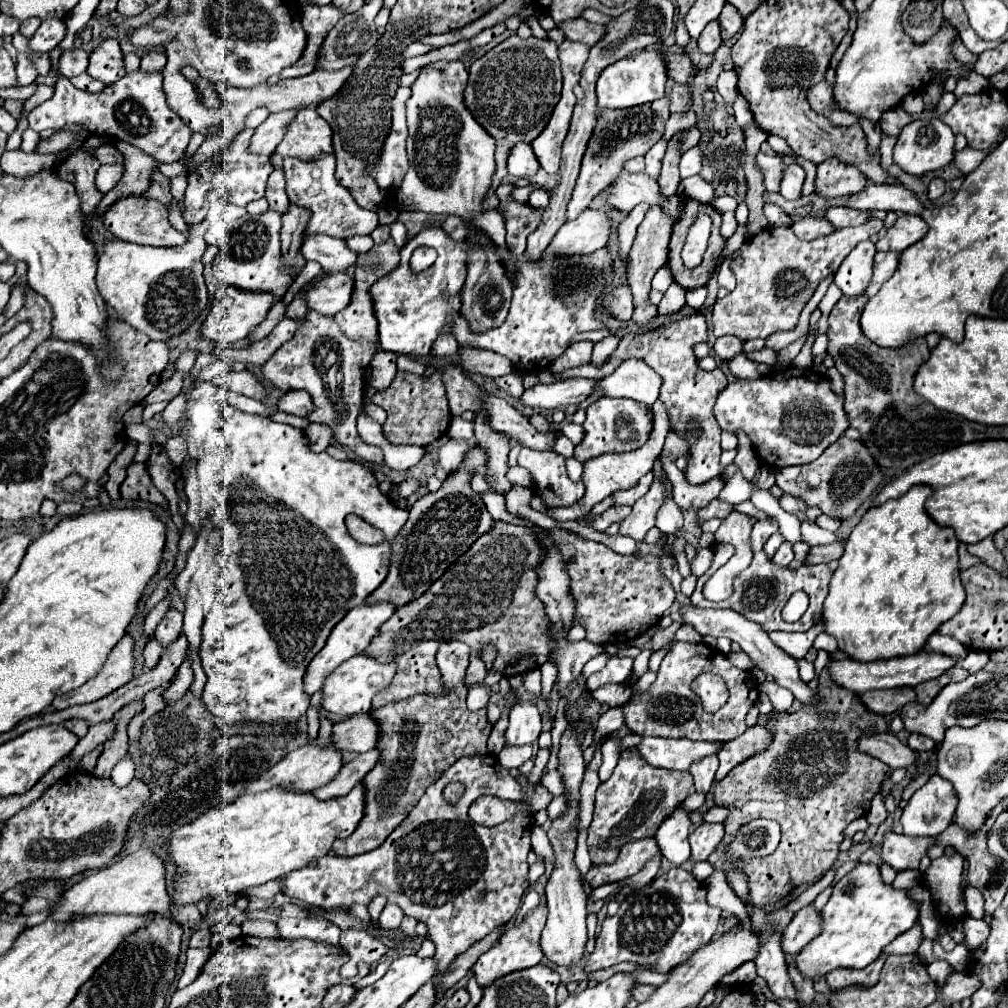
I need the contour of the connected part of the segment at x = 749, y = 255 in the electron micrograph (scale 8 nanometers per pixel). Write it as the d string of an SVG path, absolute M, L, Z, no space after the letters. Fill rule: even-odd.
M874 218L856 228L842 228L830 236L804 242L794 236L790 228L768 226L750 240L746 240L738 256L732 258L730 270L736 276L736 288L712 308L712 334L724 336L732 334L740 340L750 338L768 338L774 332L794 330L798 316L806 302L812 298L816 286L830 272L836 272L844 258L854 250L862 240L868 240L872 234L878 234L882 220Z

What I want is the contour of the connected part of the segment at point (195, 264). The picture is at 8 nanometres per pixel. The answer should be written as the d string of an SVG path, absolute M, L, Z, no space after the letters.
M206 222L190 226L188 242L174 248L140 246L118 238L104 244L104 252L98 256L96 284L120 320L144 332L150 340L164 342L184 332L200 316L208 302L208 290L202 278L204 266L200 260L206 250L206 228Z

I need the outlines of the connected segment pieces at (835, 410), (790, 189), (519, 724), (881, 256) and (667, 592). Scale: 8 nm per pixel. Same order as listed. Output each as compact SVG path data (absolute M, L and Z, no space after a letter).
M790 366L788 370L776 370L774 374L762 376L758 380L737 379L728 384L716 400L714 414L722 430L728 432L736 432L738 428L744 430L764 464L772 468L784 468L784 466L798 466L816 460L830 444L834 444L838 438L844 436L844 432L850 428L850 422L846 418L842 402L844 396L834 394L830 382L824 376L816 374L810 368L800 370L796 366Z
M782 154L782 160L784 160L784 174L782 174L782 182L780 182L780 194L788 200L796 200L796 198L800 198L800 190L802 190L806 172L794 160L794 156Z
M518 702L510 710L510 726L506 730L508 744L530 744L540 736L540 712L532 702Z
M878 252L874 256L874 274L872 274L872 280L866 288L866 296L874 296L880 286L894 274L896 266L898 266L898 252Z
M550 530L556 546L560 548L568 574L572 578L572 594L576 598L576 622L584 624L586 640L606 646L620 646L634 640L658 624L662 614L674 602L674 588L660 572L658 554L632 554L622 556L602 542L588 542L568 530Z

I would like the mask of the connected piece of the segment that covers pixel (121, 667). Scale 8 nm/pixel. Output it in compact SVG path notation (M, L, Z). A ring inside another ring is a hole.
M126 634L114 646L114 650L108 654L104 666L100 668L100 672L94 678L84 682L74 692L54 698L54 702L52 702L54 710L64 710L64 708L70 708L76 704L88 704L88 702L100 700L106 694L114 692L116 688L128 684L132 680L132 668L134 668L132 650L134 650L134 640L130 634Z

